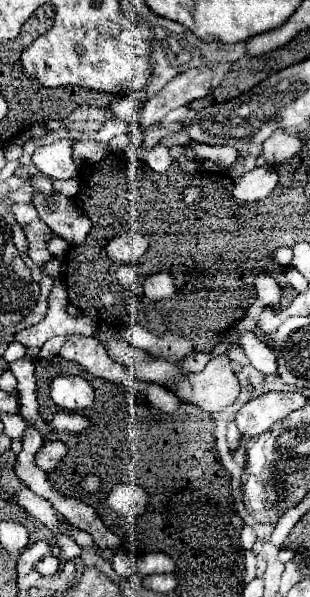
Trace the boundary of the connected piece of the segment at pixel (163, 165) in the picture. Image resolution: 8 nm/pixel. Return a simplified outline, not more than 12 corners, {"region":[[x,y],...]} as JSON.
{"region":[[156,144],[152,150],[138,146],[132,152],[158,174],[172,164],[168,148]]}

